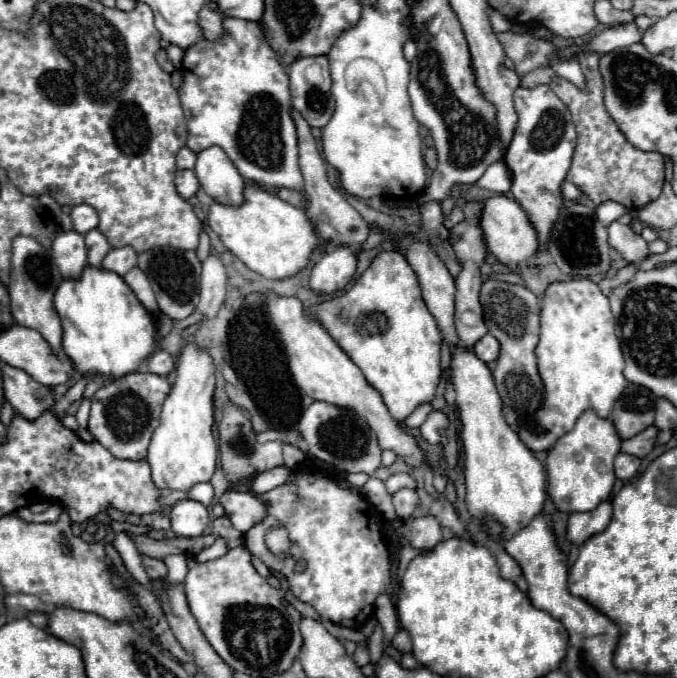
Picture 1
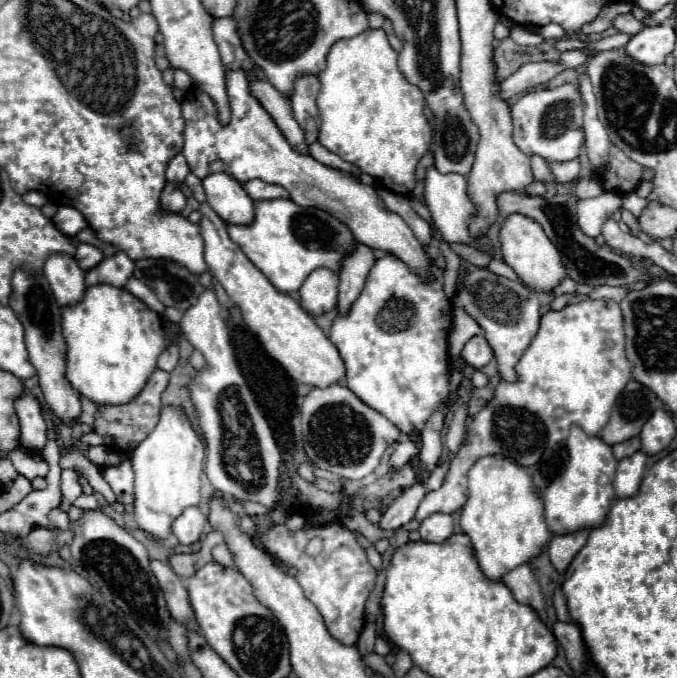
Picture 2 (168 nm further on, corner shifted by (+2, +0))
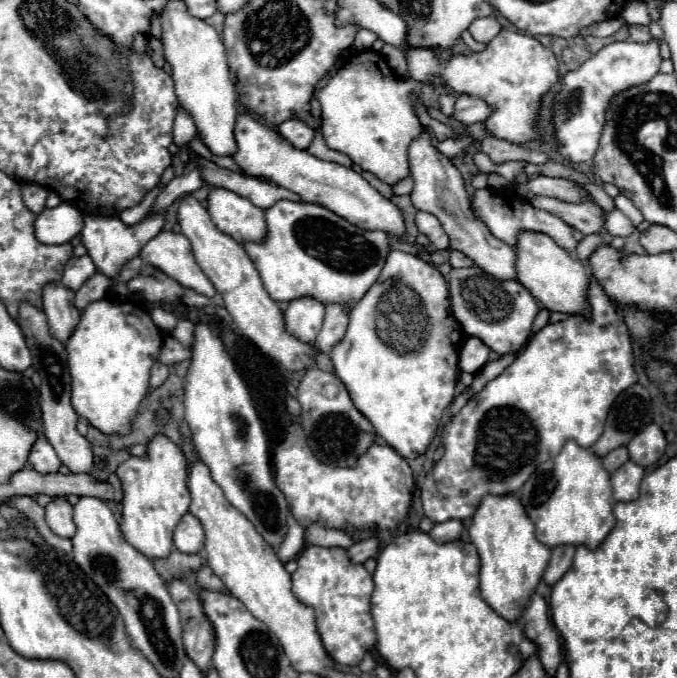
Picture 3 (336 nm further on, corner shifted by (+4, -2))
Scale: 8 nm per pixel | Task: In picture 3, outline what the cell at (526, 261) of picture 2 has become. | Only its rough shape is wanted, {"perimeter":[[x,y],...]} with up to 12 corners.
{"perimeter":[[517,235],[517,281],[549,311],[587,311],[581,261]]}

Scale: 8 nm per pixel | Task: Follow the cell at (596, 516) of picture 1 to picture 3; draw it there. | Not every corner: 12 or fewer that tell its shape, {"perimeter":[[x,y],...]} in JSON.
{"perimeter":[[559,545],[551,549],[545,569],[545,583],[555,585],[571,567],[575,547]]}

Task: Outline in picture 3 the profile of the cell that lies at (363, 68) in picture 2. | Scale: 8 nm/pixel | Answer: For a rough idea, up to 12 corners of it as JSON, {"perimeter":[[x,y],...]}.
{"perimeter":[[375,51],[315,91],[327,147],[395,185],[421,83]]}

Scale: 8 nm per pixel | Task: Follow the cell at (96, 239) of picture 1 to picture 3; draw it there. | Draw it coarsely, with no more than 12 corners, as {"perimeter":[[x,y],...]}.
{"perimeter":[[89,255],[71,257],[61,281],[73,291],[97,267]]}

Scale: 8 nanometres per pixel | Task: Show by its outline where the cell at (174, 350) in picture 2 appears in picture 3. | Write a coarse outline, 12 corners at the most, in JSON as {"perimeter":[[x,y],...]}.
{"perimeter":[[165,337],[159,361],[173,365],[191,359],[185,349],[173,337]]}

